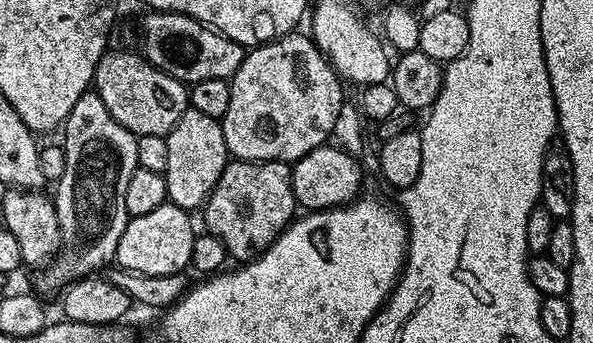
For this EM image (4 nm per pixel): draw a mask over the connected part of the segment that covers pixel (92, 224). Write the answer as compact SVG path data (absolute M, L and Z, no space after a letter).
M94 91L84 93L78 103L74 103L62 126L63 133L66 171L62 171L62 179L54 185L62 248L46 269L49 283L59 287L67 287L93 271L103 270L100 268L115 258L118 239L122 239L129 218L126 186L138 167L136 134L126 131L126 127L106 111L106 103L102 103Z

